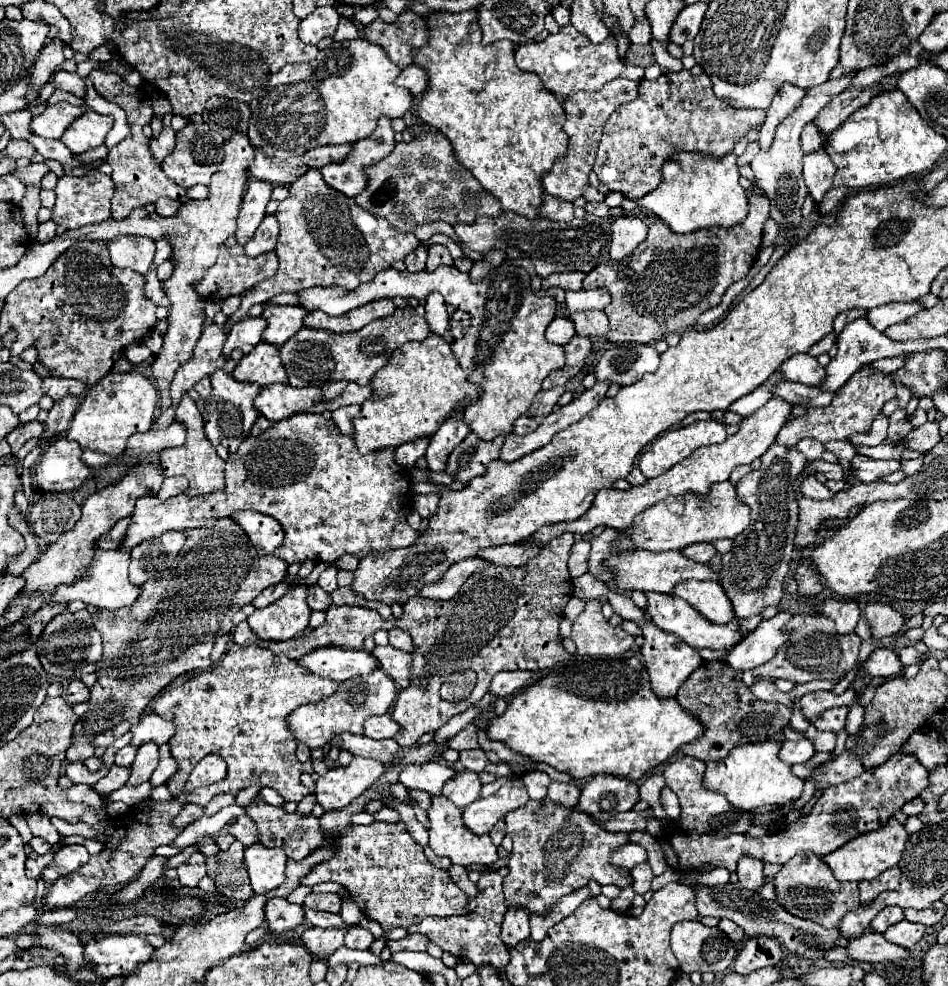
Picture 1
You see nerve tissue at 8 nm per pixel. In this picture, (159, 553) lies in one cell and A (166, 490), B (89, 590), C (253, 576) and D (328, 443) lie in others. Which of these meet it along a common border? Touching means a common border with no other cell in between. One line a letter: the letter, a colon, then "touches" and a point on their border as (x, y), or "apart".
A: apart
B: touches (127, 573)
C: touches (172, 561)
D: touches (155, 538)

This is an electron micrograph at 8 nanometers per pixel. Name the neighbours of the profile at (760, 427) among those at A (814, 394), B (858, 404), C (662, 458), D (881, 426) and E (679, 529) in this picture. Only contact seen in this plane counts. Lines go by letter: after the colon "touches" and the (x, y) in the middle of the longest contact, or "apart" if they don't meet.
A: touches (784, 398)
B: touches (780, 429)
C: touches (687, 456)
D: apart
E: touches (674, 495)

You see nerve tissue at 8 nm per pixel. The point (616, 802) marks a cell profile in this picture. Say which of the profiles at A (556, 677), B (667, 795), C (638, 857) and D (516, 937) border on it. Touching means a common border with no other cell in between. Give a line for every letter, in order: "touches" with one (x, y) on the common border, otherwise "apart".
A: touches (611, 774)
B: apart
C: apart
D: apart

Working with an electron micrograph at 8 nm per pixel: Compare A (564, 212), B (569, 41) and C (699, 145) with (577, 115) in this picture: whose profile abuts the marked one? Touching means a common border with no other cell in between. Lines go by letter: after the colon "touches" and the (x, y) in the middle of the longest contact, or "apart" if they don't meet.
A: touches (558, 197)
B: touches (601, 88)
C: touches (606, 121)

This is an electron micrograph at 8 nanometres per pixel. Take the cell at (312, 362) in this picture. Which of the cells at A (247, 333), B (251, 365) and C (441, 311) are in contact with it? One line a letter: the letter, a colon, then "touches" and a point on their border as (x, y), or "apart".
A: apart
B: touches (283, 365)
C: touches (426, 319)

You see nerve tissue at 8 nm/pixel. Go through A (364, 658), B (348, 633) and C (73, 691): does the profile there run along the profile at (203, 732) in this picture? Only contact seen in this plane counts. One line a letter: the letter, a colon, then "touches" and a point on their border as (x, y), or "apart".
A: touches (315, 674)
B: touches (266, 648)
C: apart

